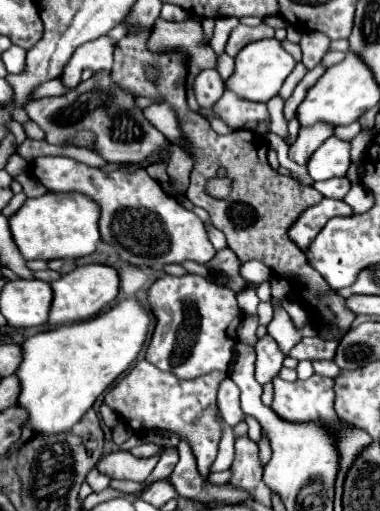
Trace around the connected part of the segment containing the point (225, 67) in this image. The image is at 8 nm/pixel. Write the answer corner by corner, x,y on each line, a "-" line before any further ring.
228,53
218,55
216,69
218,69
218,73
220,73
220,77
222,77
224,81
226,81
226,79
228,79
228,75
232,73
232,67
234,67
234,61
232,61
232,57
228,57

